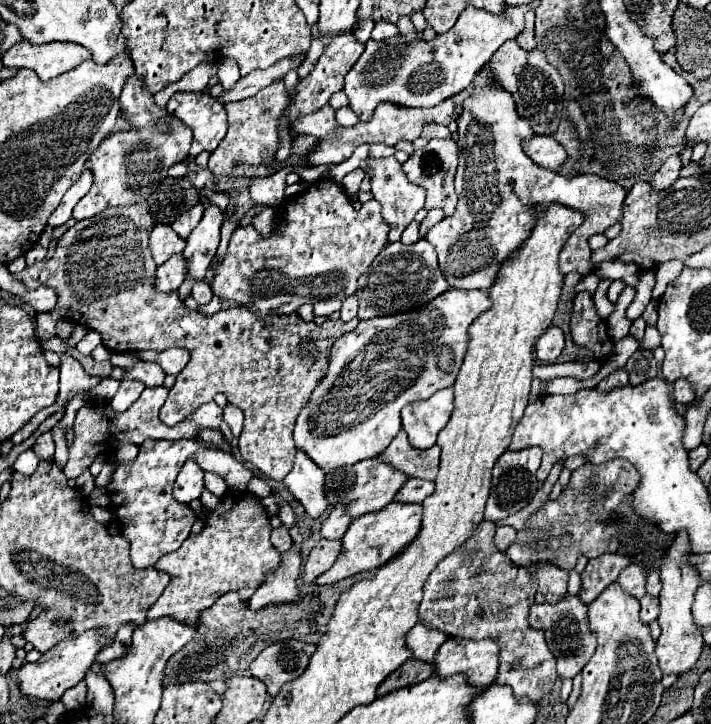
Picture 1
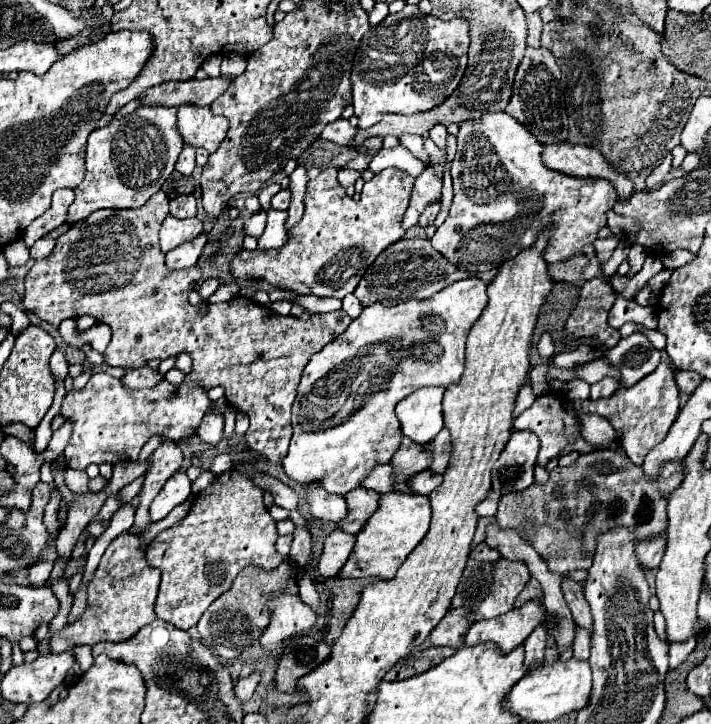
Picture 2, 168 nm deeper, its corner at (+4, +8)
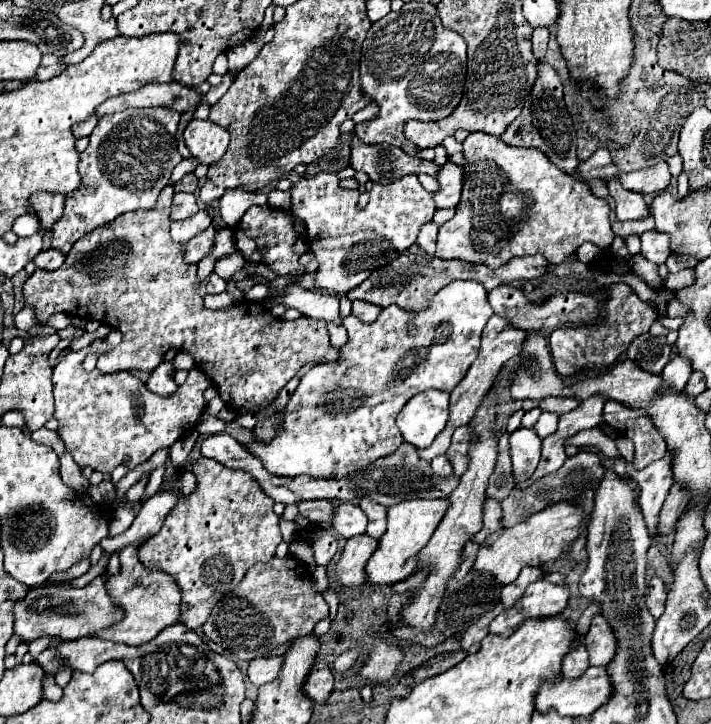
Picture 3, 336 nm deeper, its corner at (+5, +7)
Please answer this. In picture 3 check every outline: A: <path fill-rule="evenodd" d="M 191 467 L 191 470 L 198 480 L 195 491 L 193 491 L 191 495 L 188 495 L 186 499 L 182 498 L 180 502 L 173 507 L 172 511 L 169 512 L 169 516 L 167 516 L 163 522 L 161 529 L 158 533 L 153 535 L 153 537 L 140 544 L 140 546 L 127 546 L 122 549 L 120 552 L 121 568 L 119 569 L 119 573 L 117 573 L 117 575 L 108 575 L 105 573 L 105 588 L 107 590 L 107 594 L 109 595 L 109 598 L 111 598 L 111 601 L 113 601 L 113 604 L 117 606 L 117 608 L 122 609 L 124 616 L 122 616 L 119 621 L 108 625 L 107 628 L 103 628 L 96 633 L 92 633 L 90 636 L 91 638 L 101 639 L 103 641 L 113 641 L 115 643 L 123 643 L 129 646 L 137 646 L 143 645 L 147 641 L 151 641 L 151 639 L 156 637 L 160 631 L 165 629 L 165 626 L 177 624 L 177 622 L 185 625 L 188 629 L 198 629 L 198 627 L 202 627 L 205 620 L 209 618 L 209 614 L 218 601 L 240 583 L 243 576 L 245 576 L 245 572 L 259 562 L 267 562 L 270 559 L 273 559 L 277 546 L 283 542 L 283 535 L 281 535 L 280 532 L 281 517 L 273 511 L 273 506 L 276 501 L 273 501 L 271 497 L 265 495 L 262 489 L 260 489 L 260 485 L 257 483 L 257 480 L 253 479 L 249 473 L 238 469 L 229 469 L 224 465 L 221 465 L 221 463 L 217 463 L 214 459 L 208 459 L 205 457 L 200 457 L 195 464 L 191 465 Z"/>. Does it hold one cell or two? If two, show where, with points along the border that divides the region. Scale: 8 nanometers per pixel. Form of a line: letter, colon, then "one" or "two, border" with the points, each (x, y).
A: two, border (138, 546), (138, 560), (144, 566), (159, 568), (175, 582), (180, 594), (178, 621)

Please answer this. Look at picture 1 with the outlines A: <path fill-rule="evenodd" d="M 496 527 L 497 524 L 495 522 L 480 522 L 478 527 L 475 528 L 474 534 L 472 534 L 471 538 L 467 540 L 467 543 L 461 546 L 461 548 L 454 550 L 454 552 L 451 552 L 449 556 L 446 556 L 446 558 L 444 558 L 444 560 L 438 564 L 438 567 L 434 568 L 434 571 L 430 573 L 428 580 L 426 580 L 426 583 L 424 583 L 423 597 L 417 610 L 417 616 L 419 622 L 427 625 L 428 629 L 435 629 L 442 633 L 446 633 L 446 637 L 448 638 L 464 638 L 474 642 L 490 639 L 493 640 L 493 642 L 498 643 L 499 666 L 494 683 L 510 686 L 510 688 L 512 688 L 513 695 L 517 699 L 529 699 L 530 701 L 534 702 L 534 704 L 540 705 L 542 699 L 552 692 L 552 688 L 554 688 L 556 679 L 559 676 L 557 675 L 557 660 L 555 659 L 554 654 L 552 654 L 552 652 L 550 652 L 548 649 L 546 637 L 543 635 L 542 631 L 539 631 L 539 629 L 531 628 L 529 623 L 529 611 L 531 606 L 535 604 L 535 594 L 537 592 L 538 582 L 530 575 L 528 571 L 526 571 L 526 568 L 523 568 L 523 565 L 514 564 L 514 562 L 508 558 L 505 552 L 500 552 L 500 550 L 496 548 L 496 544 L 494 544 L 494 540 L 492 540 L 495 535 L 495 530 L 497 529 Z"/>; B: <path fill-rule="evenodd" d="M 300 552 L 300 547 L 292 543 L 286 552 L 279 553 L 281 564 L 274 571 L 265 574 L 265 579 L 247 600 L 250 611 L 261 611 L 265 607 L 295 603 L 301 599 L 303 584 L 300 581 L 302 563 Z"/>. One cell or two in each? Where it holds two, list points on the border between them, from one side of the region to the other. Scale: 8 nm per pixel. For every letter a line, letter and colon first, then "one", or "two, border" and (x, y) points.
A: one
B: one

